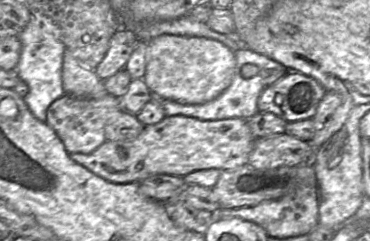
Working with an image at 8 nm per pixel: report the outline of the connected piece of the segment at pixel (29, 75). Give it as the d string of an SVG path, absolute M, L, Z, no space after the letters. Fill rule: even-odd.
M31 16L29 23L18 37L22 48L16 70L20 79L29 87L29 92L23 99L32 114L38 120L45 122L48 107L65 94L62 84L62 66L66 49L64 44L34 16Z

